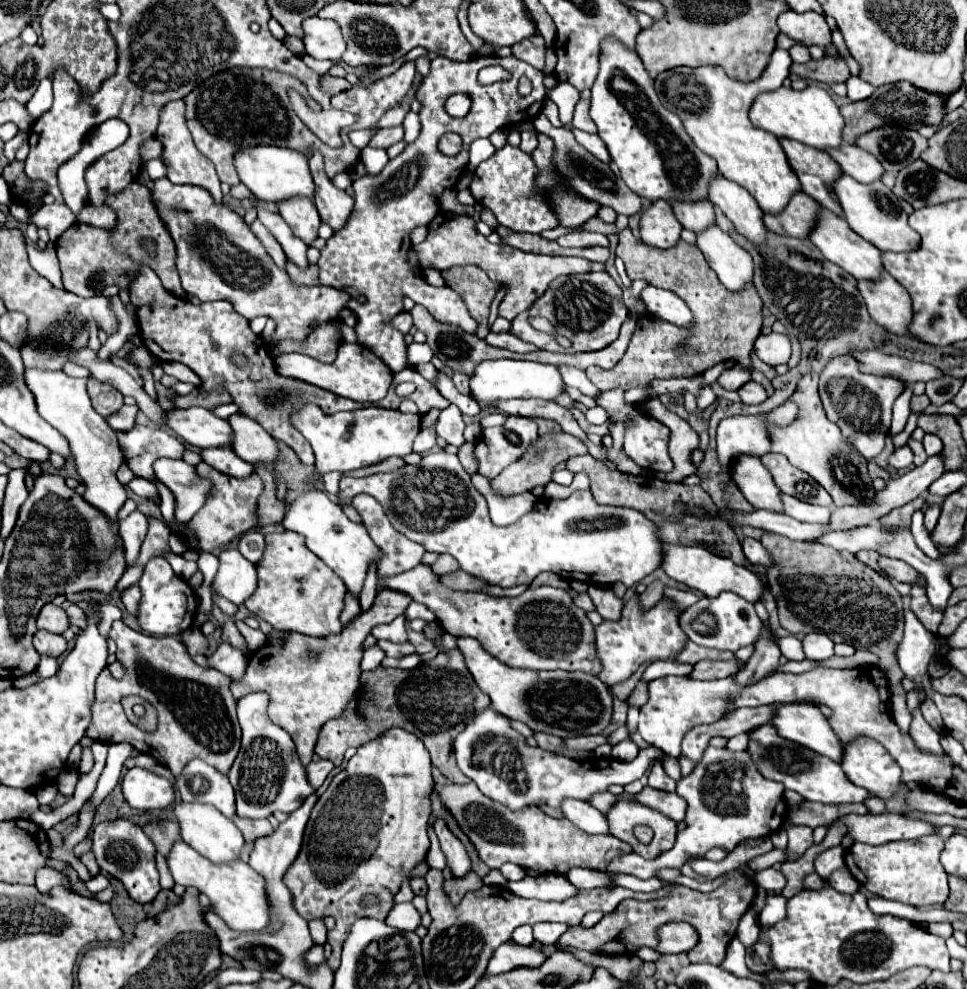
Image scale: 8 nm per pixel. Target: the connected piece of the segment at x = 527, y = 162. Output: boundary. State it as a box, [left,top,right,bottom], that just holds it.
[470,145,558,233]

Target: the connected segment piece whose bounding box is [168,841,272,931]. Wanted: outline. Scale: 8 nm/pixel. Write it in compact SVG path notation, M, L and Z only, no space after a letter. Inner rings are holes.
M176 843L168 855L168 867L176 883L184 887L196 887L200 893L208 895L214 913L224 919L232 931L262 931L272 923L270 901L266 895L266 881L244 861L232 861L224 865L214 865L198 851L186 843Z

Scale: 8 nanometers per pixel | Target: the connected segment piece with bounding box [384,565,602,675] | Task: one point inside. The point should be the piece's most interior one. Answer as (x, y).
(541, 629)

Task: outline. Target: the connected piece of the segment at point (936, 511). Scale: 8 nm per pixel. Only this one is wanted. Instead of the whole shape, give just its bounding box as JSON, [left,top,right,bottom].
[924,505,940,533]

